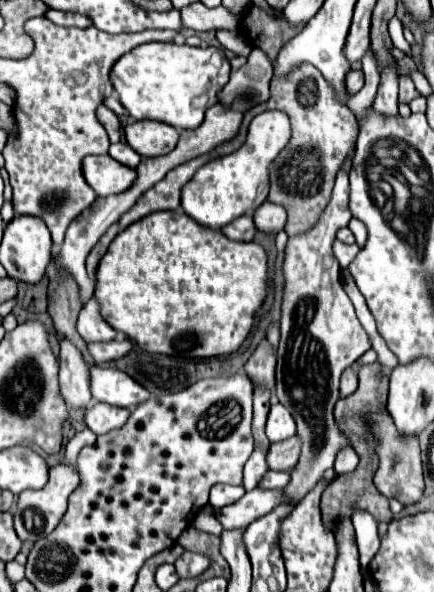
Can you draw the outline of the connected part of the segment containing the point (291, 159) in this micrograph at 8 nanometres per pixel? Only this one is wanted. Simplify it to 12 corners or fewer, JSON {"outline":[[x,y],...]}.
{"outline":[[310,64],[272,80],[270,100],[244,116],[282,110],[292,140],[270,172],[268,200],[284,232],[314,228],[358,122]]}

